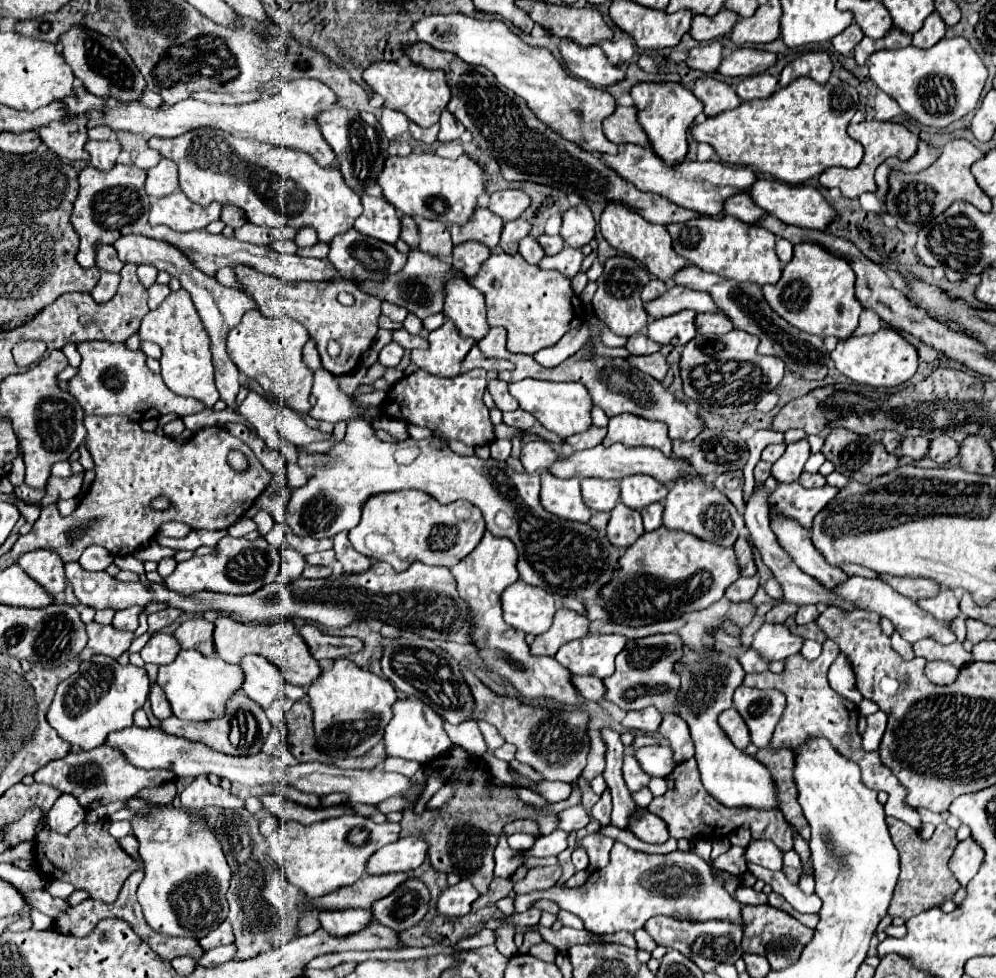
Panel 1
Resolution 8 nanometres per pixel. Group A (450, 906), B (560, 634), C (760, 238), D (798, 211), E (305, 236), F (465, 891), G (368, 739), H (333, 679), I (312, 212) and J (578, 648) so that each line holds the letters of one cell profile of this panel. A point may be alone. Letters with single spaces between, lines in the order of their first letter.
A F
B
C
D
E
G H
I
J

